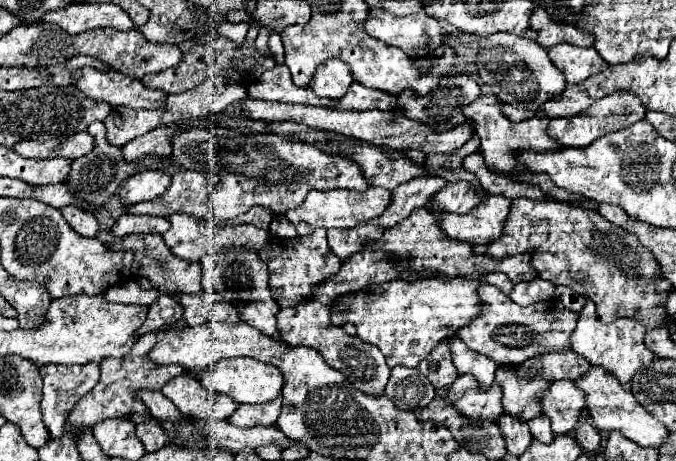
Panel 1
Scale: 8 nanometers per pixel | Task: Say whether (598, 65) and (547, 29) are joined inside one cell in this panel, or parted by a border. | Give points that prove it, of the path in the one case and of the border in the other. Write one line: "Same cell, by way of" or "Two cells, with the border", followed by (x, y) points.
Two cells, with the border (548, 49), (552, 48), (554, 45), (562, 43), (574, 44), (575, 46), (580, 46), (581, 48), (594, 47)

